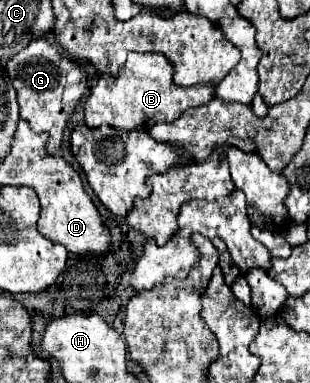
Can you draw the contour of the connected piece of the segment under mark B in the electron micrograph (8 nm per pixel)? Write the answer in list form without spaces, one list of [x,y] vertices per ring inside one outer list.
[[[128,53],[118,75],[102,75],[86,101],[86,127],[98,129],[110,125],[114,129],[150,129],[156,123],[172,123],[186,109],[208,103],[214,97],[214,83],[178,87],[172,79],[174,67],[162,53]]]

